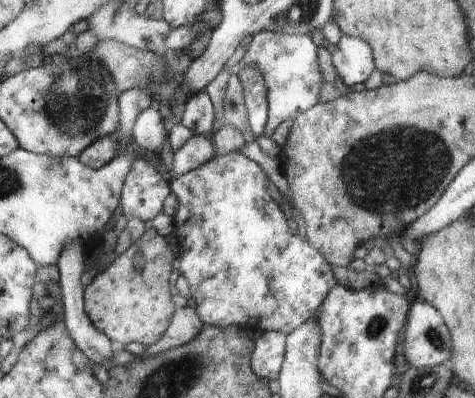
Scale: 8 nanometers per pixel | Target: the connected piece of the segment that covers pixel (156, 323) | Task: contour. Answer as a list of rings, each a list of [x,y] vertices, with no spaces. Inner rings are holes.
[[[154,228],[145,231],[138,243],[143,243],[145,247],[141,271],[135,271],[135,263],[131,261],[131,257],[121,254],[84,289],[86,314],[114,346],[127,347],[132,342],[145,346],[155,344],[169,329],[174,317],[169,279],[175,255],[169,249],[167,241]],[[147,245],[151,249],[147,249]],[[139,285],[143,287],[143,291],[139,291]]]

